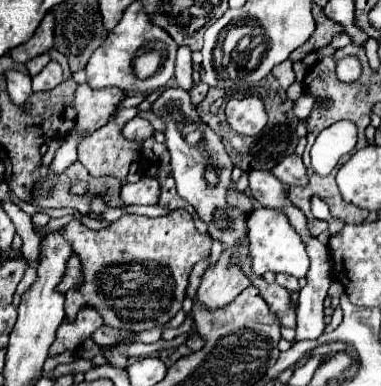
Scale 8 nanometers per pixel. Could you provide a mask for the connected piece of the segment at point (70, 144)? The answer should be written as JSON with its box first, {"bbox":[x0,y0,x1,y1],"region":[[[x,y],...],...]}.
{"bbox":[49,137,77,175],"region":[[[67,137],[67,139],[63,139],[63,143],[61,143],[61,147],[57,149],[57,153],[55,153],[55,159],[53,159],[53,163],[49,165],[49,169],[55,173],[55,175],[61,175],[71,163],[75,163],[77,161],[77,141],[75,141],[75,137]]]}

